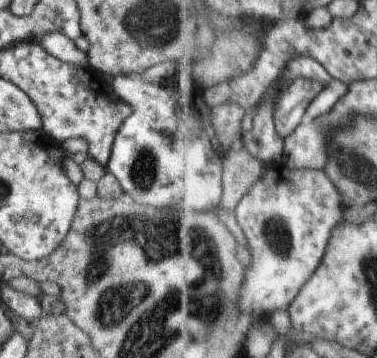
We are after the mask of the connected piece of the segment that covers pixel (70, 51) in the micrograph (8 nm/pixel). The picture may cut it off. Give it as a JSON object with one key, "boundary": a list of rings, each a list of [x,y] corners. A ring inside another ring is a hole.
{"boundary":[[[45,34],[42,38],[34,39],[40,46],[48,51],[60,62],[68,63],[75,67],[92,68],[88,62],[86,52],[78,49],[74,41],[61,34]]]}

